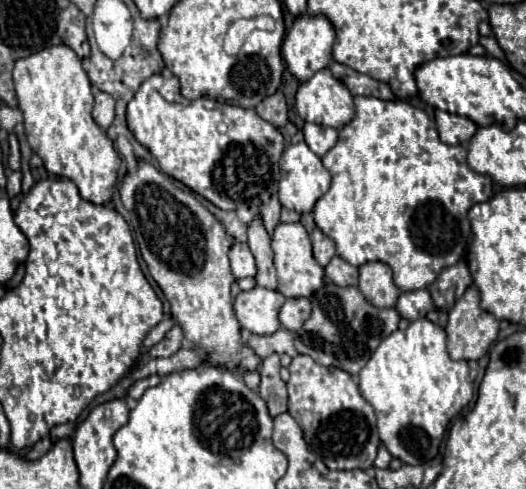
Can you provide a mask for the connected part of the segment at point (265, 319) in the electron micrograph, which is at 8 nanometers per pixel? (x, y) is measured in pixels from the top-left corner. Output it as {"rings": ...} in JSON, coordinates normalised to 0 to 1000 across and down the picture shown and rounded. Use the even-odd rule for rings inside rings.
{"rings":[[[481,587],[473,595],[458,595],[447,607],[443,628],[462,673],[489,685],[511,685],[534,669],[527,640],[538,620],[542,607],[534,607],[530,595]]]}

